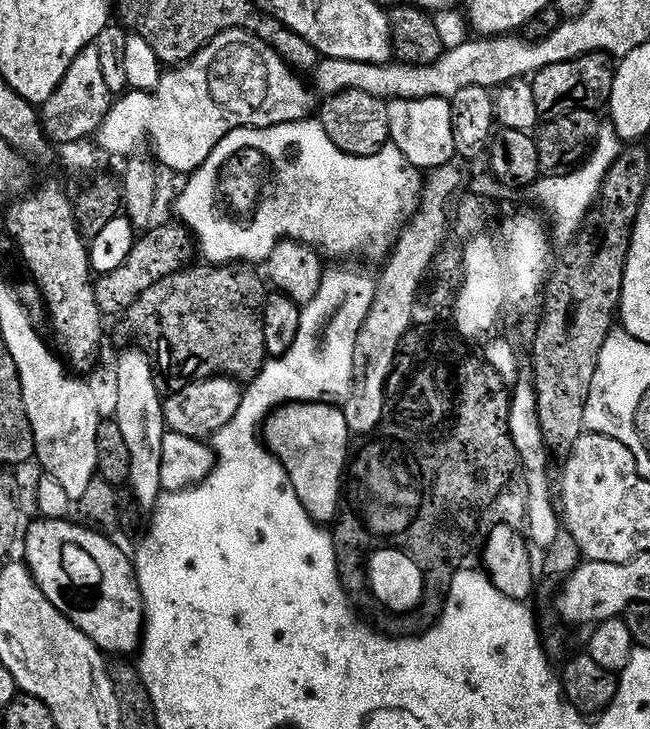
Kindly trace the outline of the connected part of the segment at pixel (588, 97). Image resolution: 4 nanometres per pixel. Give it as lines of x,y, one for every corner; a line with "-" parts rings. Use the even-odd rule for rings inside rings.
591,52
588,56
579,56
573,60
567,60
561,64
555,64
549,68
543,68
535,73
531,81
532,93
536,95
536,106
541,113
555,118
564,116
567,112
579,112
581,110
600,110
600,107
612,96
616,88
616,72
612,69
613,57
607,52

